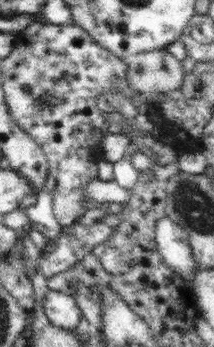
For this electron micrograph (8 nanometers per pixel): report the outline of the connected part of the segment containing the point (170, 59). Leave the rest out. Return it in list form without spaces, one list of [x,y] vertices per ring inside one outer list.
[[[165,48],[136,53],[125,62],[127,82],[134,92],[167,94],[183,85],[182,61]]]

